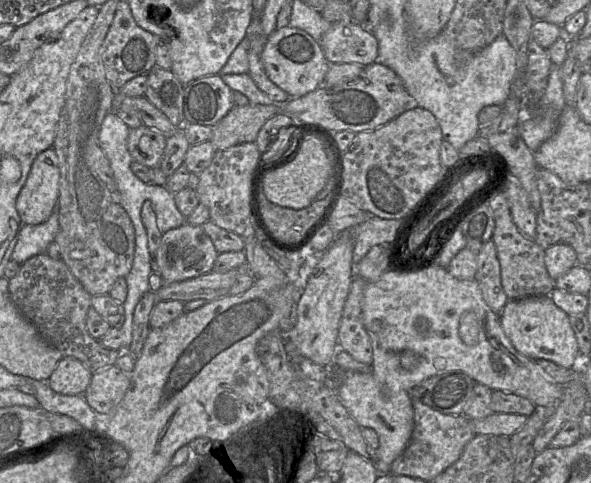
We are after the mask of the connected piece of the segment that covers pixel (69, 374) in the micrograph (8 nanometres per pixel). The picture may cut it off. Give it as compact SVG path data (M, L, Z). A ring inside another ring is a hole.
M63 357L50 375L48 384L53 391L62 395L83 395L92 375L78 359Z

